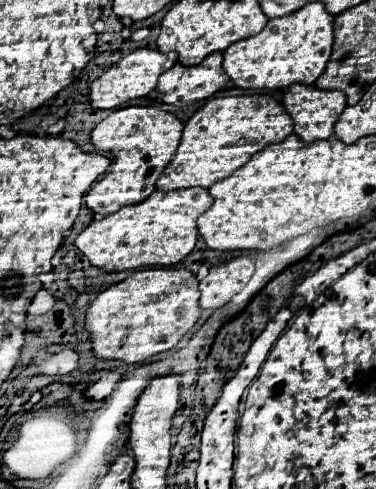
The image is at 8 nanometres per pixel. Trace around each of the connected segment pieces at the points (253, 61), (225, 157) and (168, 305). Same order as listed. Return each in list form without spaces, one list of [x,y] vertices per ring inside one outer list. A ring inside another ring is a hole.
[[[309,3],[295,13],[269,19],[257,35],[235,41],[223,51],[223,69],[241,89],[287,89],[291,83],[313,85],[331,57],[333,19],[321,3]]]
[[[271,95],[211,97],[185,123],[177,155],[165,167],[161,179],[157,181],[157,189],[173,191],[185,187],[211,187],[243,167],[257,151],[283,141],[291,133],[293,121],[289,113]],[[255,103],[259,107],[255,107]]]
[[[151,267],[135,271],[125,281],[111,285],[91,303],[85,329],[91,333],[99,359],[141,363],[171,349],[199,319],[199,281],[189,269]]]

